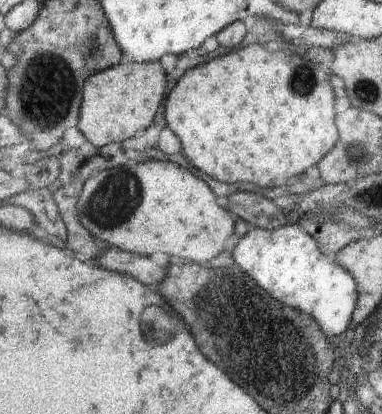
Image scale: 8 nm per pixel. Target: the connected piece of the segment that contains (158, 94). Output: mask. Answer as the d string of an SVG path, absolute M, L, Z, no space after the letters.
M159 61L150 63L121 62L96 72L83 83L83 100L77 128L93 146L105 146L142 133L161 106L165 92L165 75Z

